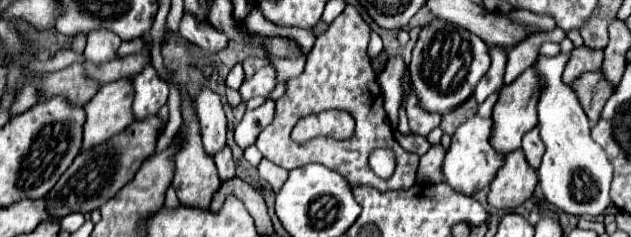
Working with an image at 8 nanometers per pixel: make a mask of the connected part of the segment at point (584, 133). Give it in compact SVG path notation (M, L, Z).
M557 54L553 58L539 56L537 62L533 64L533 68L547 82L547 88L543 90L537 104L541 140L547 146L537 174L543 188L543 196L549 204L573 216L583 216L583 214L599 216L611 206L609 184L613 170L603 148L599 148L599 144L593 142L591 138L591 124L583 114L575 92L569 86L565 86L561 80L569 56L571 54Z

